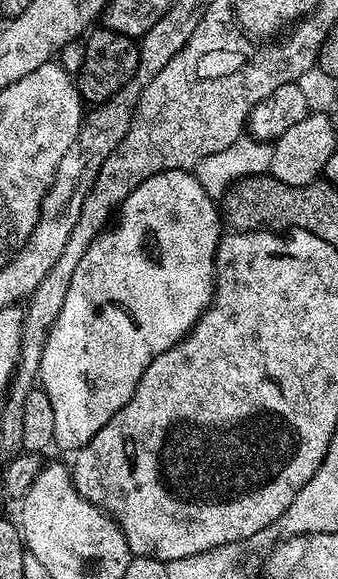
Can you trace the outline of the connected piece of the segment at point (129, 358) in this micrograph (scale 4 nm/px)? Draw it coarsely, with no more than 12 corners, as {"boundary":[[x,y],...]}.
{"boundary":[[147,178],[71,274],[39,386],[89,444],[213,300],[223,216]]}

